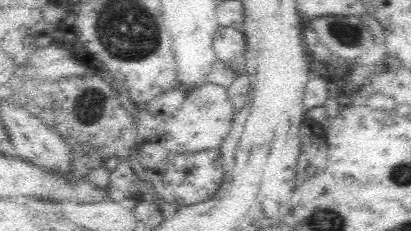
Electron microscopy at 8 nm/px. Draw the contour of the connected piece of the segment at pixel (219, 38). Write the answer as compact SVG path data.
M219 26L213 34L211 46L217 62L232 68L237 76L245 74L245 37L239 27Z

